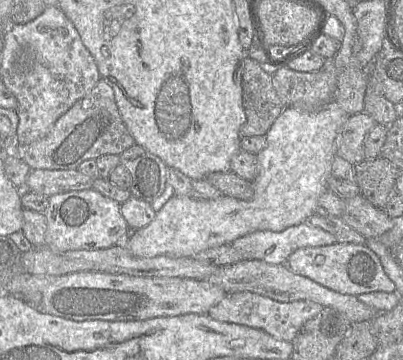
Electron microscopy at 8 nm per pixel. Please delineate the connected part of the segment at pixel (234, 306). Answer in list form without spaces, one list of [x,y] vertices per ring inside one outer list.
[[[235,292],[227,294],[207,315],[220,322],[260,329],[278,340],[292,342],[302,326],[322,309],[319,303],[307,300],[282,303],[252,292]]]

